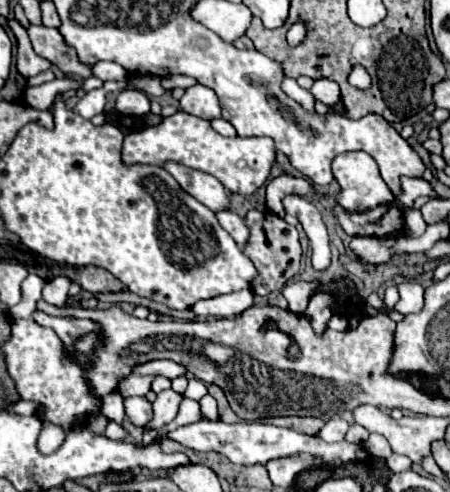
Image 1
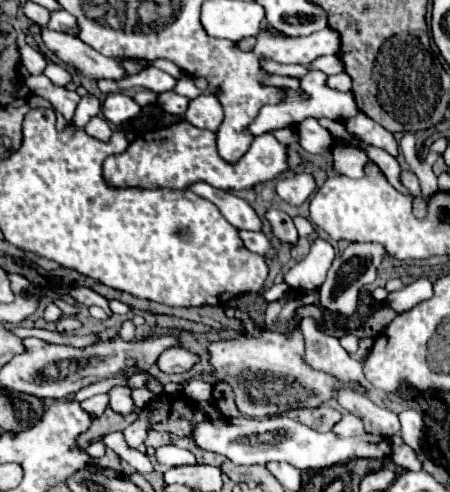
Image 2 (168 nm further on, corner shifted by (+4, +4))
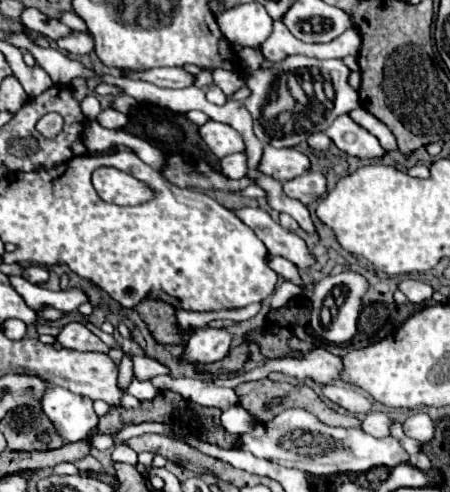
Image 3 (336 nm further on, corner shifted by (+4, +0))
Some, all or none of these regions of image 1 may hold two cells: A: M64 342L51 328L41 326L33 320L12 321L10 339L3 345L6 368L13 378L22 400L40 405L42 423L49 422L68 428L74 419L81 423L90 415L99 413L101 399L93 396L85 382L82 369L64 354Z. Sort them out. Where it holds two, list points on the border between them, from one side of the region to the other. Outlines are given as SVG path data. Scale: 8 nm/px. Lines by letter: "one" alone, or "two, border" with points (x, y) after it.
A: one

